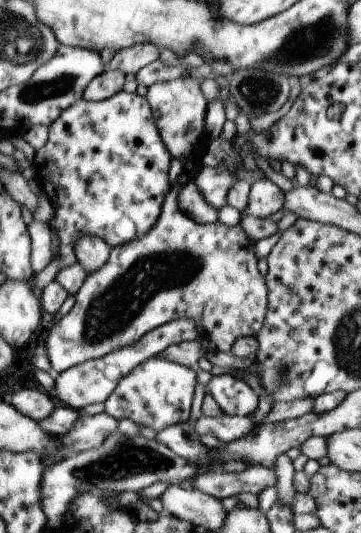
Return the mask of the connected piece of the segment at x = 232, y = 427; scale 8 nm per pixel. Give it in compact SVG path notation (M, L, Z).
M202 414L198 421L194 422L193 426L199 434L209 434L213 435L221 441L222 444L229 444L233 441L246 438L248 436L256 437L256 435L251 435L255 431L257 423L244 416L229 416L228 414L222 415L219 418L209 418Z

